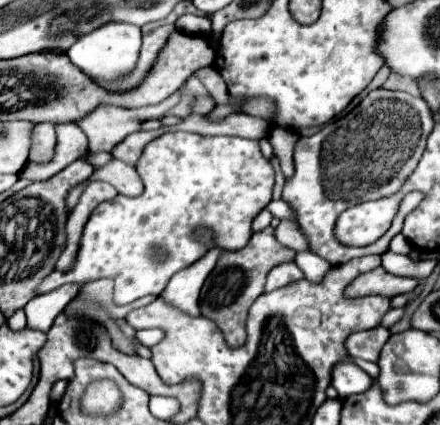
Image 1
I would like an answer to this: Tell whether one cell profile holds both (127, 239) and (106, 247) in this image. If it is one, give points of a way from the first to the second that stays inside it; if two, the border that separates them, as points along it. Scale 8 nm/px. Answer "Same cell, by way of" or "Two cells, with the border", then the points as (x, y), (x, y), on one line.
Same cell, by way of (105, 252)

